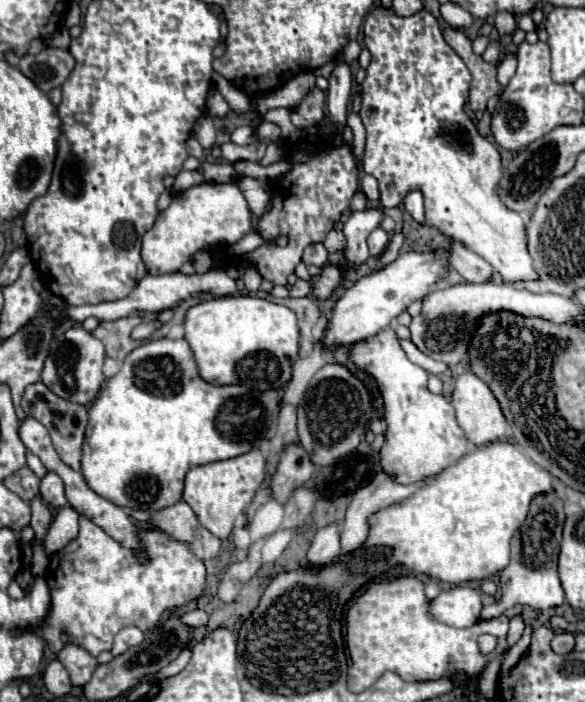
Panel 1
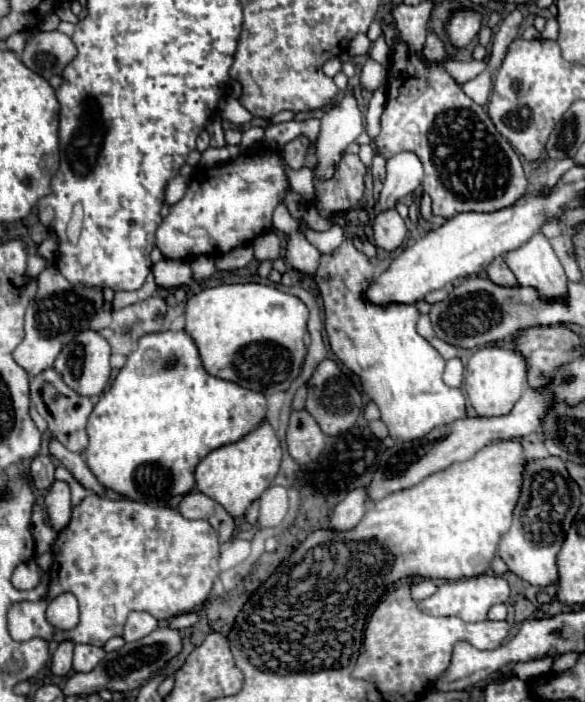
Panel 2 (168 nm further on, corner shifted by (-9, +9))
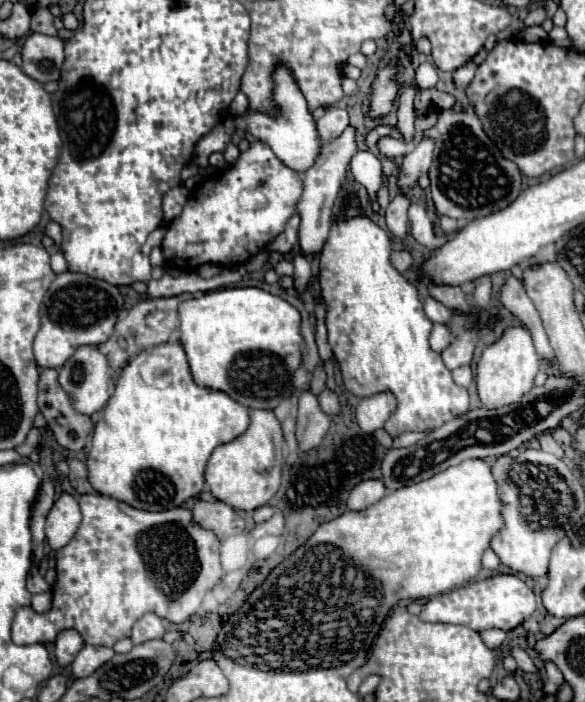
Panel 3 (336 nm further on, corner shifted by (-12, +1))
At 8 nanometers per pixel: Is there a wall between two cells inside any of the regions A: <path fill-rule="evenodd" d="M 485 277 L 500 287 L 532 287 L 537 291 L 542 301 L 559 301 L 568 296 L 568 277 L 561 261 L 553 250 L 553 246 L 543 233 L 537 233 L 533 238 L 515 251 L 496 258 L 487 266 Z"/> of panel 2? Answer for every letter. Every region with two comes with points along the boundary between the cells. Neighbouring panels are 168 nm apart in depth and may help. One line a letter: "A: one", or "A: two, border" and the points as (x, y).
A: two, border (504, 256), (506, 265), (519, 285)

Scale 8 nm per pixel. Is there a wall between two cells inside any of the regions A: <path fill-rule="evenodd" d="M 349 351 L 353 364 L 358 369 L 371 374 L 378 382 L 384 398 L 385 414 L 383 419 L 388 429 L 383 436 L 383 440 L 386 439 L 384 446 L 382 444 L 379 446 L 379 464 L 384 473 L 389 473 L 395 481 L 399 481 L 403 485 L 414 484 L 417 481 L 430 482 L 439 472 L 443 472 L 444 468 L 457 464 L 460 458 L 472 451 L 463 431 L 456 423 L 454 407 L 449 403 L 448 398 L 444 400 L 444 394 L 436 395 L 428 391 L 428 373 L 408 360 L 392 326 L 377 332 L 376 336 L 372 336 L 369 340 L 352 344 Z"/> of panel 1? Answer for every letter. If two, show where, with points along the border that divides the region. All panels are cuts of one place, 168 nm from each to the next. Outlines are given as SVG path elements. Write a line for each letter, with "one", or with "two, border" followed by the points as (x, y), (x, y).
A: one

